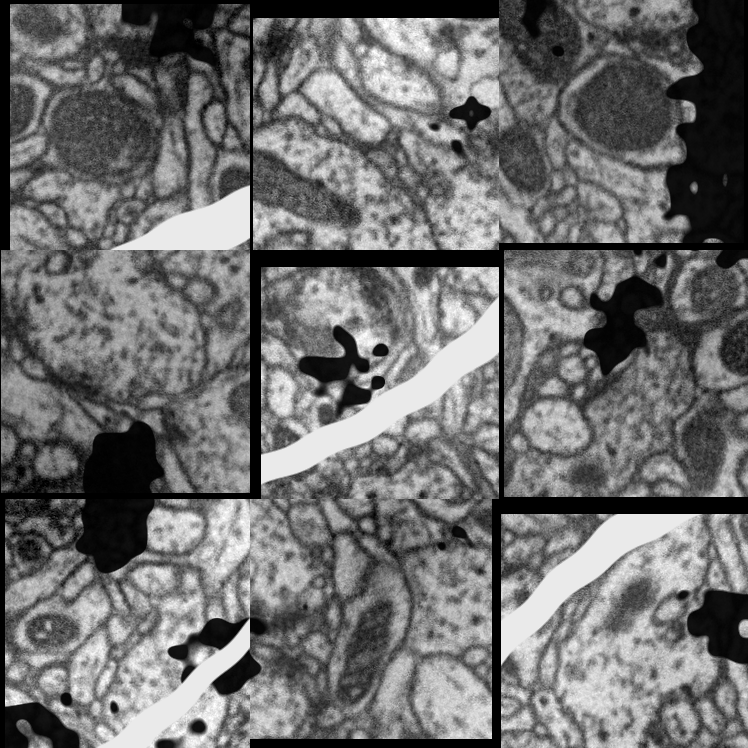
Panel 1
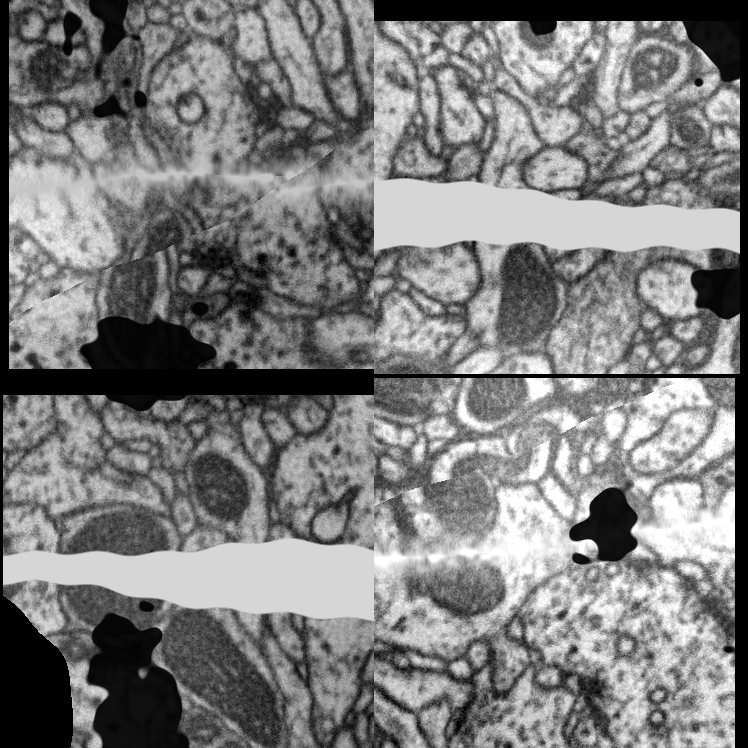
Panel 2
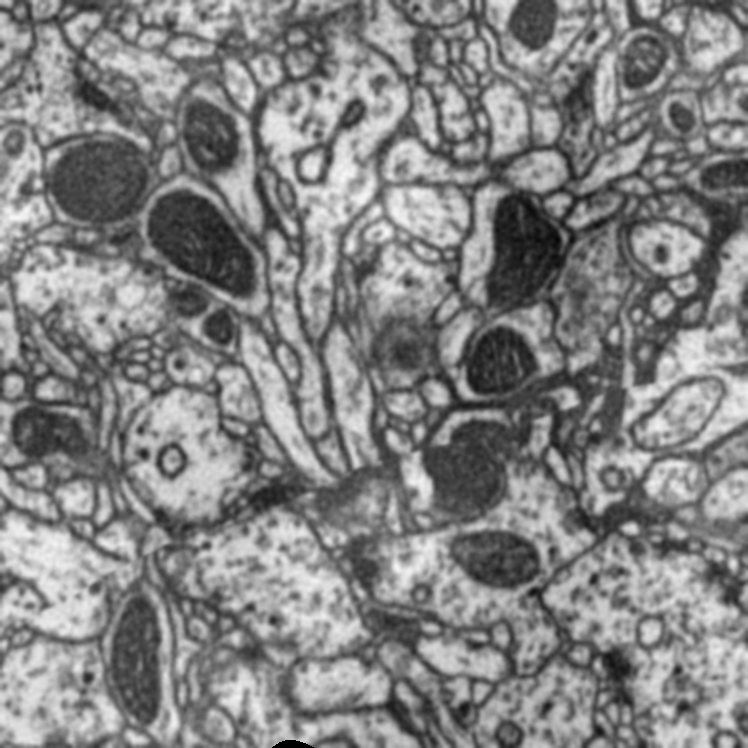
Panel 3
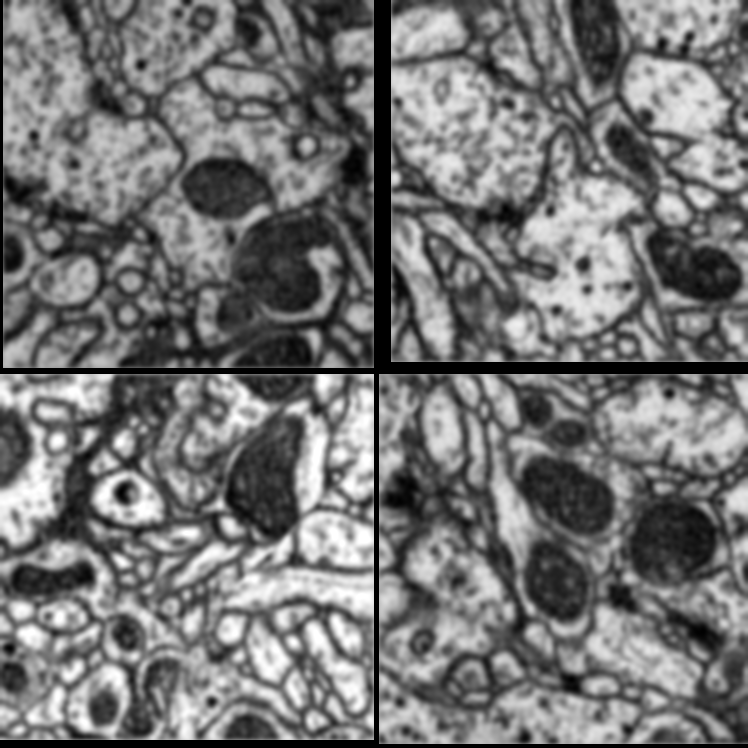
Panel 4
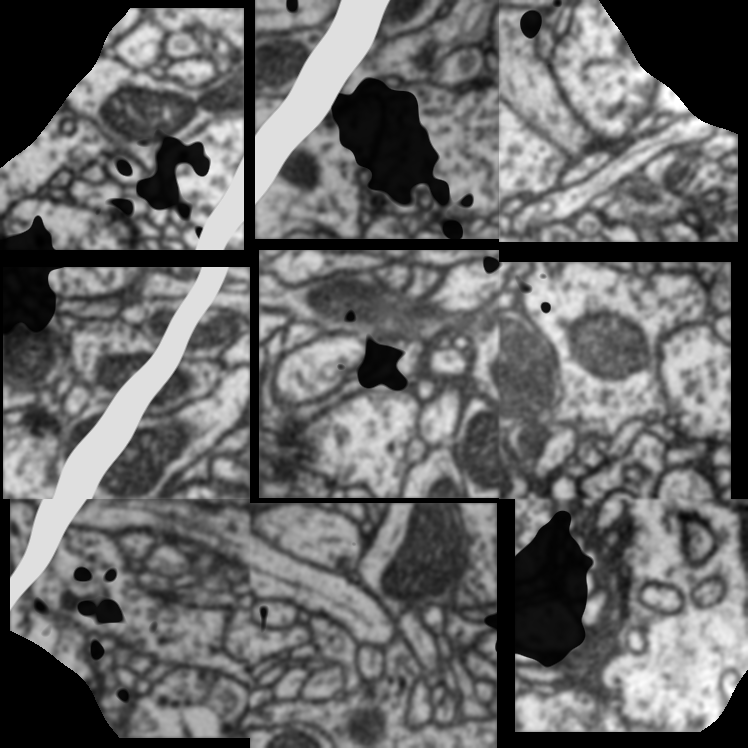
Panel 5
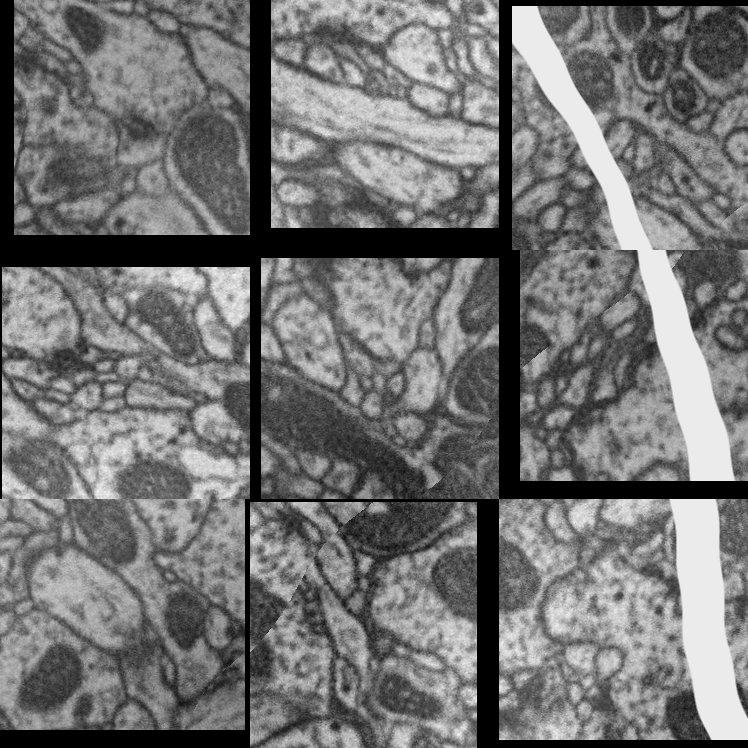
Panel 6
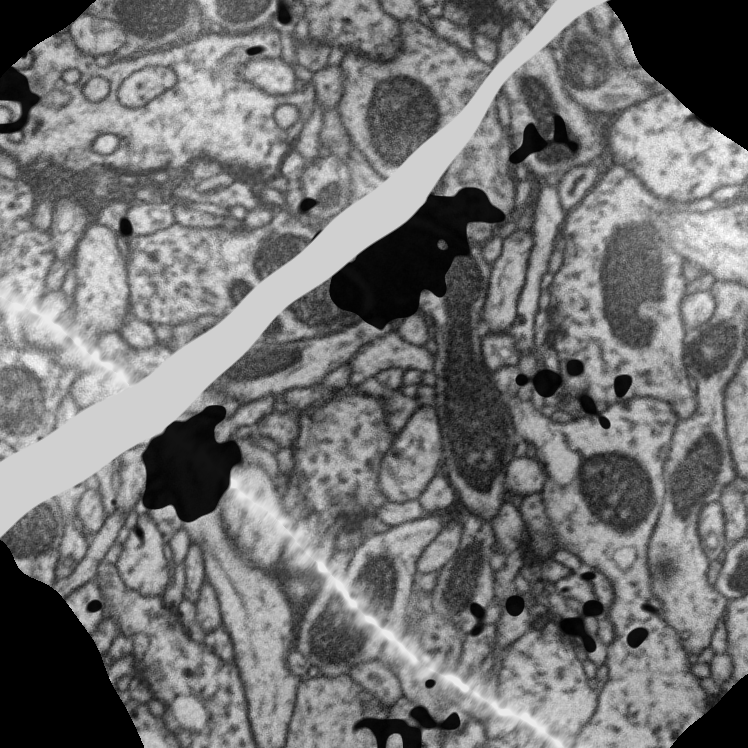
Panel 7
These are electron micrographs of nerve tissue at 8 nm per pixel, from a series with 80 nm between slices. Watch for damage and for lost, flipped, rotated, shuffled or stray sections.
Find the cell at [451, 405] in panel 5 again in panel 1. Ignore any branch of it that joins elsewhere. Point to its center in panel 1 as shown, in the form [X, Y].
[19, 153]

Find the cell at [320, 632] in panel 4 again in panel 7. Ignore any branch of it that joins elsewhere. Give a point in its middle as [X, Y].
[143, 565]

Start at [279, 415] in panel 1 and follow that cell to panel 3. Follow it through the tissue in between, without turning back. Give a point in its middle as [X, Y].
[236, 394]

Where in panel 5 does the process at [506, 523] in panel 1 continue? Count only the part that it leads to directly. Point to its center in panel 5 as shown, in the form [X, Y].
[334, 540]

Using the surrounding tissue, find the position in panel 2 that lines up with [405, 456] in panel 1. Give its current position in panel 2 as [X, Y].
[139, 3]

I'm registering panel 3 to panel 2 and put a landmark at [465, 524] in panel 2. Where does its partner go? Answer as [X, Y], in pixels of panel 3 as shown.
[469, 492]

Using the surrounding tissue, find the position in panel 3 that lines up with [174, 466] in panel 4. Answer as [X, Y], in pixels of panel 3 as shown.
[608, 276]

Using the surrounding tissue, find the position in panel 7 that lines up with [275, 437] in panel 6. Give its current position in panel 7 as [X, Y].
[509, 430]

